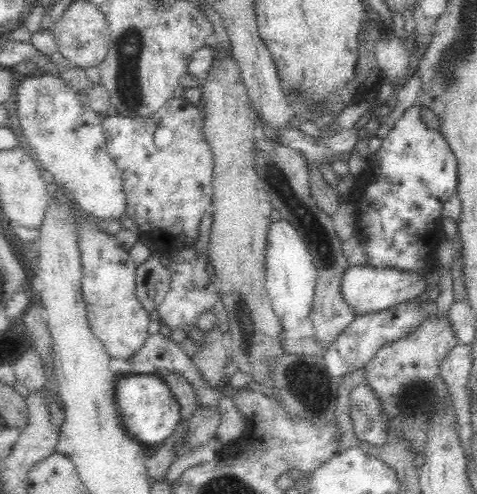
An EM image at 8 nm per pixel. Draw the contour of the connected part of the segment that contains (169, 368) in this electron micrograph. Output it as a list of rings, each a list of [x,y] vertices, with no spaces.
[[[159,332],[156,335],[150,335],[146,342],[144,342],[144,345],[137,350],[137,353],[127,358],[124,364],[128,366],[128,368],[124,368],[124,372],[132,374],[160,375],[162,372],[171,372],[172,374],[183,376],[191,384],[195,396],[200,400],[199,407],[202,409],[216,407],[222,397],[221,390],[210,387],[204,381],[204,377],[200,375],[200,371],[192,366],[190,357],[184,353],[181,345],[176,344],[170,338],[165,338]]]

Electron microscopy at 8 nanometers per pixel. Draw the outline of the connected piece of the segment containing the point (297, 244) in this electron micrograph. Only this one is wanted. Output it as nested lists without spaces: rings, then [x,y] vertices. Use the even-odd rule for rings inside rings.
[[[285,218],[272,221],[266,240],[266,291],[282,327],[284,326],[286,332],[292,332],[312,312],[317,271],[306,243]]]

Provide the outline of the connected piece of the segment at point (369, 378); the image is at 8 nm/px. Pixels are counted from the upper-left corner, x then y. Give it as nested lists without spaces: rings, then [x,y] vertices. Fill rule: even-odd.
[[[433,315],[426,318],[407,338],[382,346],[365,365],[365,383],[382,403],[383,416],[387,418],[387,434],[400,432],[399,440],[407,440],[418,463],[424,455],[430,418],[437,409],[449,402],[451,396],[438,366],[457,343],[458,337],[452,331],[448,316],[439,320],[438,316]]]

